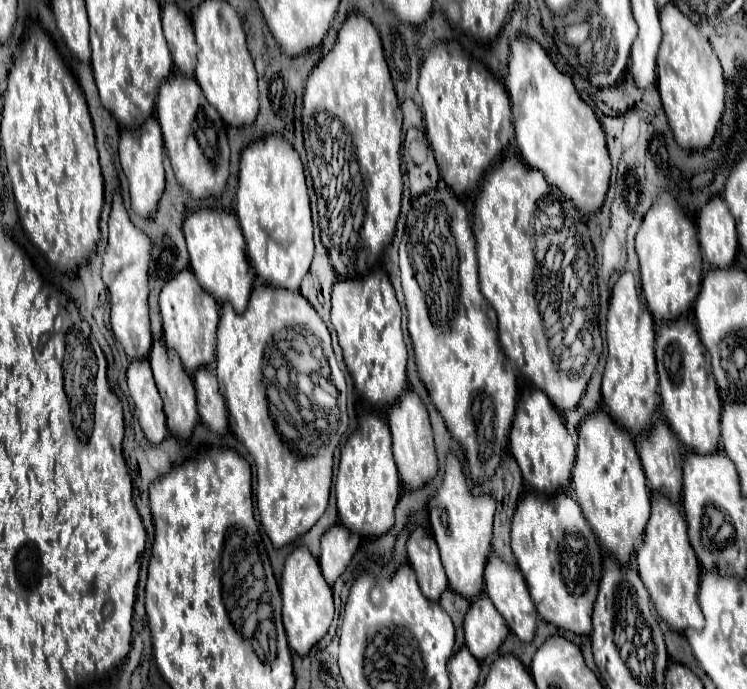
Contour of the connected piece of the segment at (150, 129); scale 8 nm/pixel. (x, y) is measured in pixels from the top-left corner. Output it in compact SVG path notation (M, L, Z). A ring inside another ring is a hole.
M155 117L147 119L143 127L137 129L123 129L121 141L119 141L119 161L123 167L123 173L129 181L129 195L131 195L131 207L137 215L149 217L153 215L159 197L165 187L165 173L163 173L163 159L165 159L165 147L163 147L163 133Z

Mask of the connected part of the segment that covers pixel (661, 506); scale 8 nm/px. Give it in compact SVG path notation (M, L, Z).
M655 493L651 497L651 519L643 533L643 545L637 549L637 569L657 613L671 625L671 629L681 633L687 627L697 631L703 627L703 613L697 603L701 573L699 559L687 535L687 521L679 505L675 505L667 495Z

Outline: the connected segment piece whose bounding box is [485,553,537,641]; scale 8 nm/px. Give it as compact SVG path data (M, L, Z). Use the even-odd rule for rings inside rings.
M491 553L487 567L485 567L485 595L493 601L493 605L497 607L497 611L505 617L509 629L521 639L521 641L531 641L535 635L535 627L537 627L537 611L535 605L531 603L523 573L517 571L517 567L509 565L507 561L503 561L499 555Z

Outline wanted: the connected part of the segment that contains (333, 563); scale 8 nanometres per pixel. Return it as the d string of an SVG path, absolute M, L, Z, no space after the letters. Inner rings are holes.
M333 525L331 529L325 531L325 535L321 537L319 565L329 585L333 585L335 579L345 571L351 557L359 549L359 543L361 543L361 535L347 531L347 527Z

